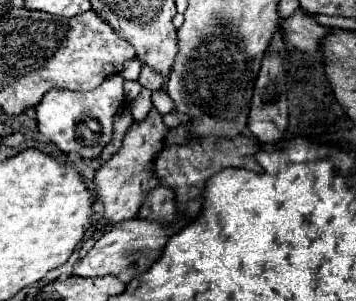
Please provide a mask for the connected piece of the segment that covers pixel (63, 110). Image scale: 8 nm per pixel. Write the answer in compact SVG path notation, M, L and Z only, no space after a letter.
M111 75L111 79L105 79L103 85L85 93L55 89L55 91L49 91L37 105L39 131L45 137L49 137L61 151L77 153L85 159L93 159L111 141L113 117L121 105L123 105L123 77L121 75Z

